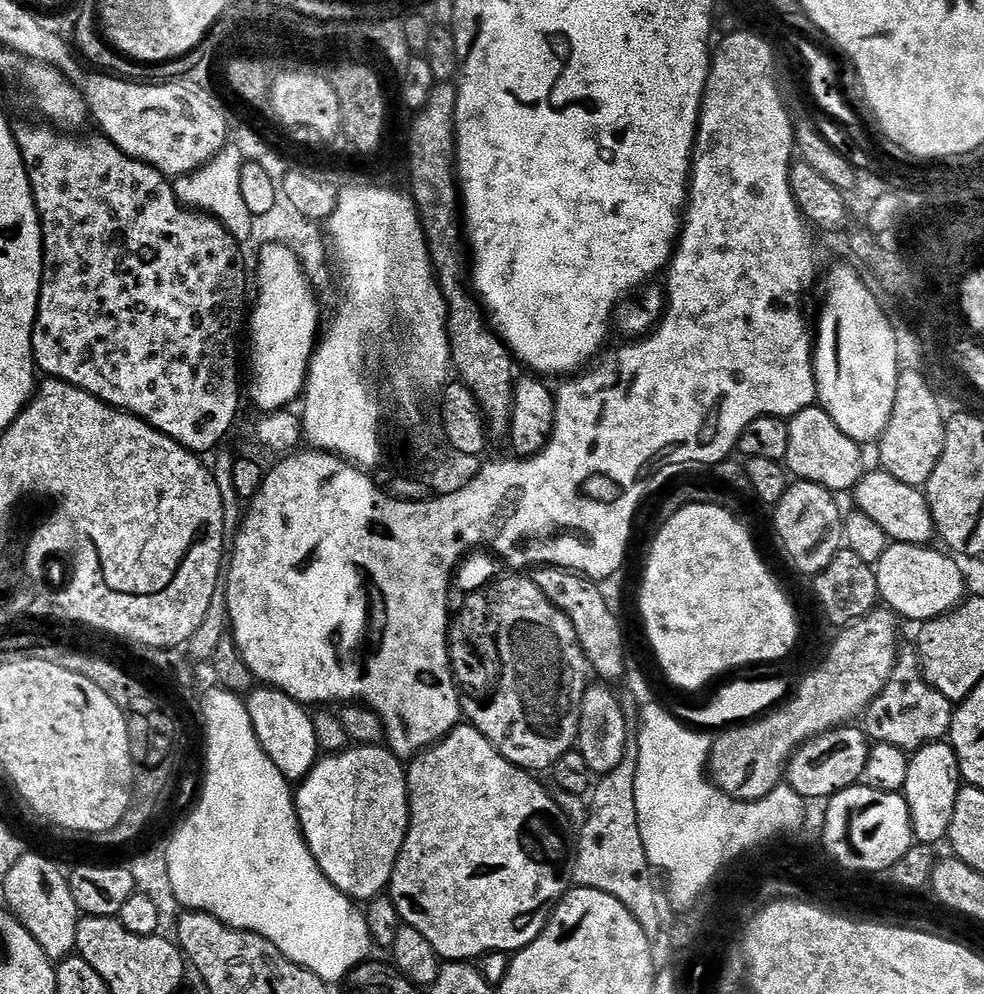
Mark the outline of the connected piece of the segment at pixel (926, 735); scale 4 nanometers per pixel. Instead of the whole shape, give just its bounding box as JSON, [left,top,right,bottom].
[862,651,953,754]

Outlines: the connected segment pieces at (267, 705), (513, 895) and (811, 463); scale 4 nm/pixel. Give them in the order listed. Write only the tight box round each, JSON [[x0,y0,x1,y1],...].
[[246,686,321,782],[390,723,574,962],[784,404,866,494]]

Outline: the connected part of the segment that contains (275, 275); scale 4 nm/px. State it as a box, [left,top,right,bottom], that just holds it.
[255,243,322,414]

